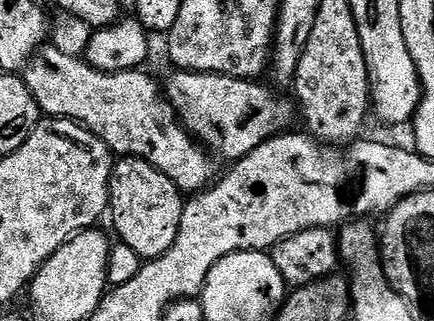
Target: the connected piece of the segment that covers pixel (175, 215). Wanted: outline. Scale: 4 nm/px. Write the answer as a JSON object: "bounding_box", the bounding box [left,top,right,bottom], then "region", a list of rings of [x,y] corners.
{"bounding_box":[109,156,185,261],"region":[[[136,156],[120,159],[111,171],[111,203],[109,220],[115,223],[115,232],[122,243],[133,246],[144,261],[156,260],[165,255],[177,242],[181,214],[185,203],[184,193],[161,170]]]}

